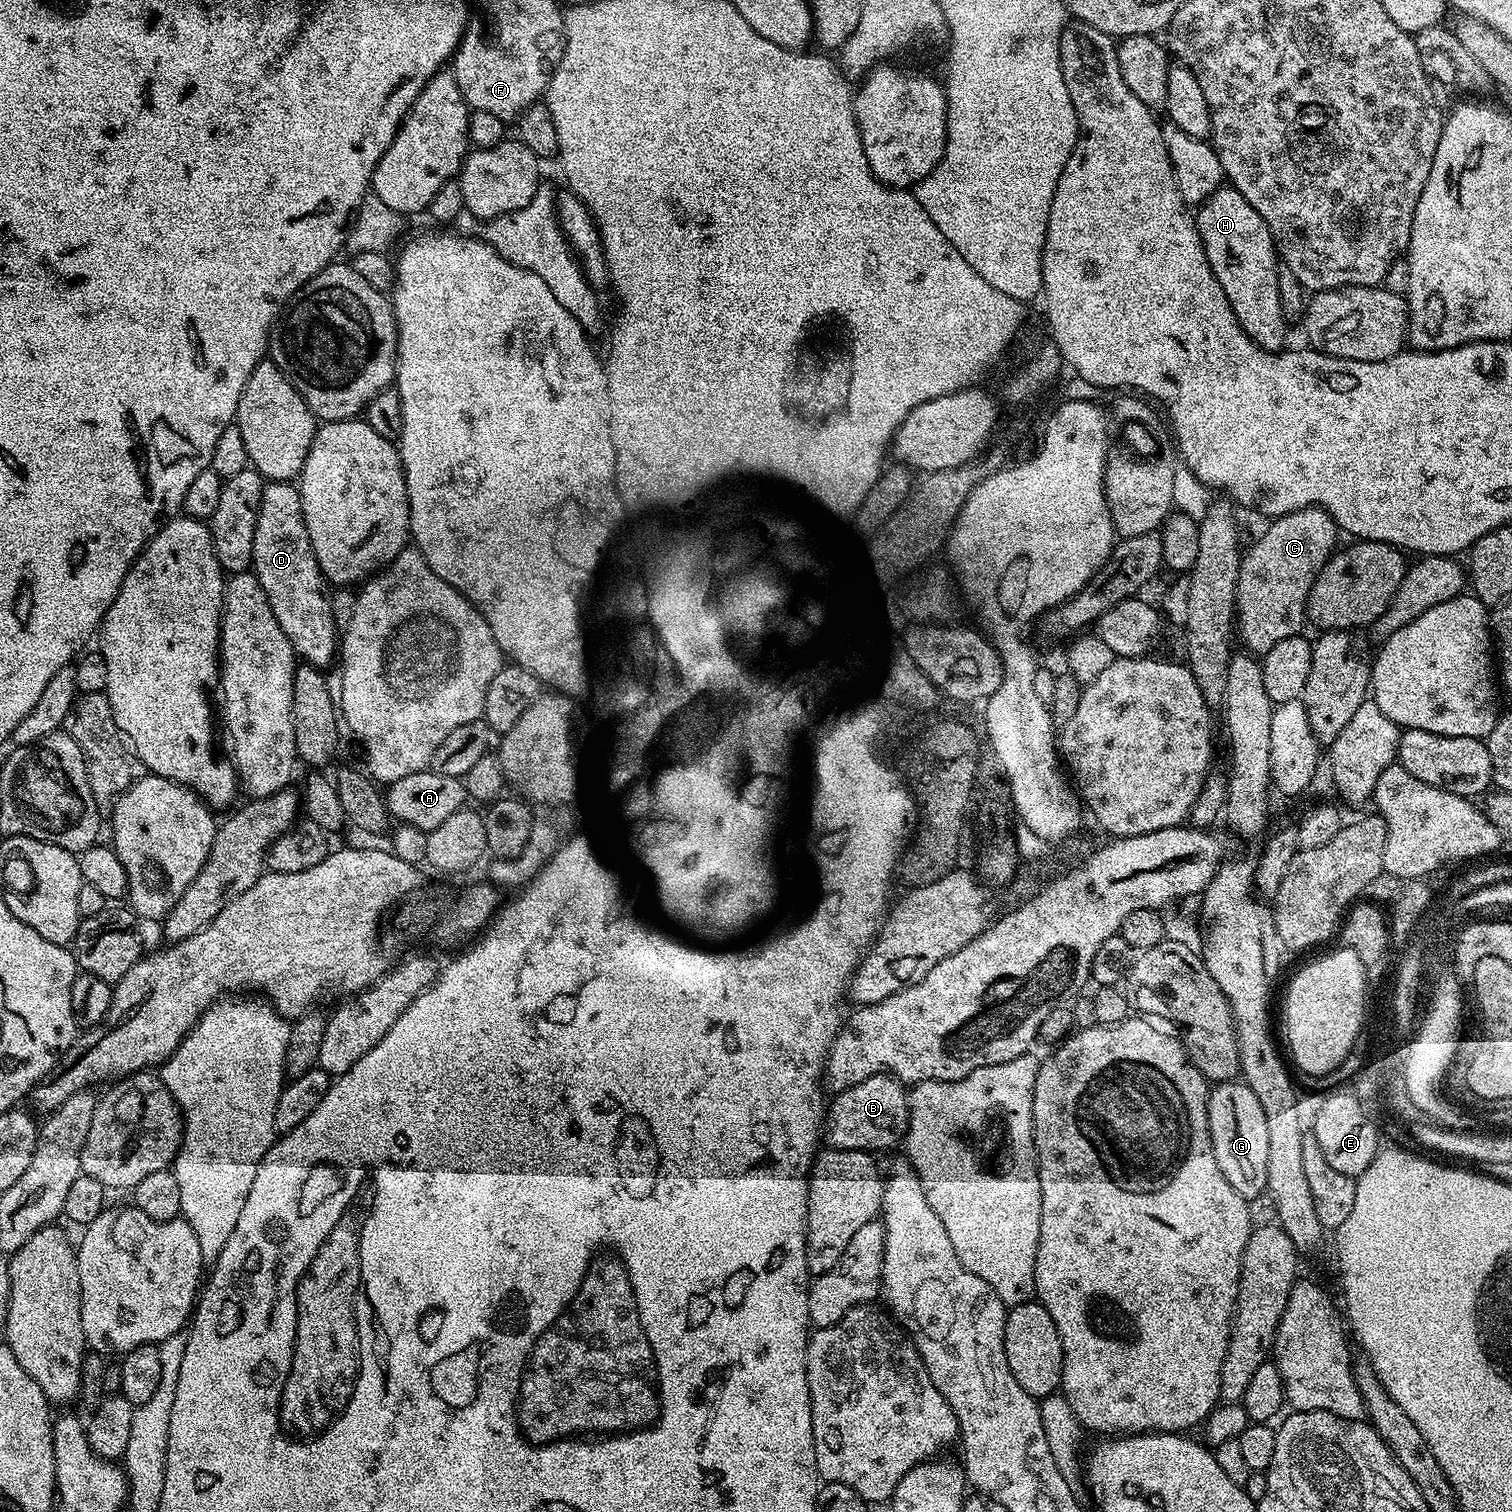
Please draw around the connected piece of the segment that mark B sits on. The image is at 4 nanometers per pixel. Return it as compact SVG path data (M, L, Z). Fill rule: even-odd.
M892 1076L866 1078L866 1082L831 1097L826 1112L827 1147L880 1154L883 1148L892 1148L907 1137L911 1109L909 1089L901 1081Z

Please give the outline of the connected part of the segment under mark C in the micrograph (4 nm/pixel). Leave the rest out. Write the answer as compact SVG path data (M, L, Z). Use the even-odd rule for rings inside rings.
M1303 508L1285 516L1275 517L1272 524L1252 544L1252 549L1243 553L1240 573L1236 583L1236 614L1234 632L1245 649L1252 654L1269 652L1282 638L1301 635L1300 627L1306 624L1308 596L1316 581L1316 575L1324 563L1337 551L1338 529L1332 516L1324 508Z

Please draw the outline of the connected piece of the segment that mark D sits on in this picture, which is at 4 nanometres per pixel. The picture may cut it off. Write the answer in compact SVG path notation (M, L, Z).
M274 480L265 483L260 495L258 522L254 526L254 554L251 571L255 572L266 598L270 602L270 610L274 610L274 618L278 618L278 626L282 626L282 634L290 638L297 657L305 664L313 664L315 668L327 669L327 664L338 656L338 629L330 610L330 585L324 579L318 566L318 558L314 558L310 546L310 534L306 530L306 522L302 514L300 489L295 483L286 480Z

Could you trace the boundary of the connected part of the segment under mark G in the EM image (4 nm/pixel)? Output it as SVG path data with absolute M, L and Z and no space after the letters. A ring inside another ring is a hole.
M1229 1082L1215 1085L1208 1094L1208 1125L1210 1138L1214 1146L1214 1158L1226 1174L1226 1182L1238 1190L1243 1200L1255 1201L1255 1196L1263 1197L1266 1192L1266 1164L1267 1155L1270 1154L1269 1131L1266 1130L1266 1114L1262 1114L1262 1106L1258 1098L1254 1098L1254 1090L1250 1090L1243 1082Z

